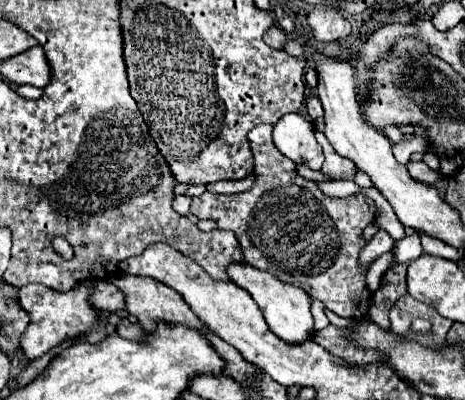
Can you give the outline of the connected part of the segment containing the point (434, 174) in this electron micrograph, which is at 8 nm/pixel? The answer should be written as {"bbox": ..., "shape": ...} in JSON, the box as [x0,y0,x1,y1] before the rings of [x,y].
{"bbox":[408,161,444,185],"shape":[[[416,161],[416,163],[408,163],[408,173],[420,181],[420,183],[428,183],[428,185],[436,185],[440,179],[444,179],[444,175],[440,171],[432,171],[424,161]]]}

